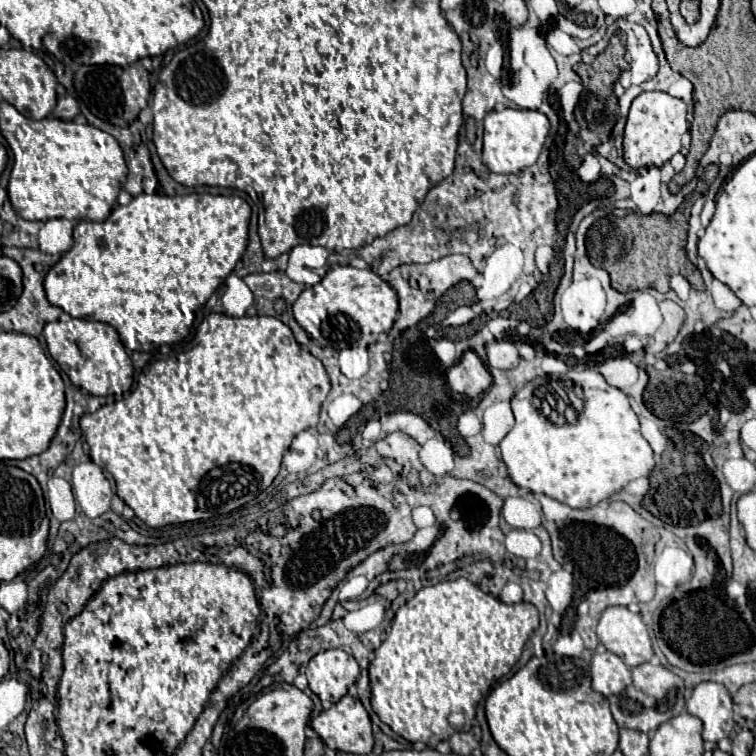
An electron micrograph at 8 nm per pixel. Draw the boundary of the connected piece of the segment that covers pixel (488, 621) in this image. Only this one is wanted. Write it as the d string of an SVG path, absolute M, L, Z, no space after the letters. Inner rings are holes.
M467 578L445 580L419 590L415 598L397 610L385 642L375 650L375 660L369 664L371 706L375 714L405 740L425 742L429 748L435 748L441 740L449 740L459 730L469 730L479 700L511 672L521 658L529 634L533 634L537 626L539 612L533 604L505 604L493 594L485 594ZM455 712L465 716L463 728L449 724L447 718Z

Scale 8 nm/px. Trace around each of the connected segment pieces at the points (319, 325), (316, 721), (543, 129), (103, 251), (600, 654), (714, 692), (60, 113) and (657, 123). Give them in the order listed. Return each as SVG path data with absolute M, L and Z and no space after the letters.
M353 266L329 268L325 278L305 288L293 304L297 324L321 346L343 350L349 346L369 346L379 334L389 332L397 316L397 292L373 270Z
M343 696L329 710L311 720L311 728L333 750L369 754L373 750L371 720L359 698Z
M519 108L491 110L485 116L483 124L485 124L483 164L495 174L517 174L523 168L535 164L549 132L549 120L539 110L519 110Z
M139 194L127 206L115 206L109 220L101 224L83 220L75 226L73 248L45 278L47 298L73 318L111 324L127 350L151 352L161 344L189 342L205 318L205 303L233 272L247 248L249 218L251 206L239 196Z
M599 644L591 660L591 682L593 690L603 696L619 694L631 684L631 668L627 668L619 656Z
M697 684L693 696L687 700L687 710L703 722L703 738L709 742L719 742L733 730L733 702L723 684Z
M69 94L59 96L57 106L55 106L55 110L53 110L53 116L55 116L55 118L61 118L61 120L73 120L77 114L79 114L77 100L75 100L73 96L69 96Z
M643 92L639 94L629 110L623 150L625 162L631 168L643 166L663 166L681 150L681 138L689 130L687 126L687 104L679 98L673 98L665 92Z

